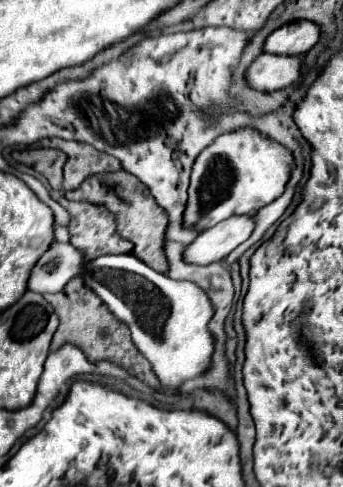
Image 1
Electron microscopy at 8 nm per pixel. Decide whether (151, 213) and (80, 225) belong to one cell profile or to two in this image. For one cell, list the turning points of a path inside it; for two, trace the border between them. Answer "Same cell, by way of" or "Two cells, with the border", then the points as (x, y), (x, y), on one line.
Two cells, with the border (65, 198), (70, 201), (85, 201), (106, 207), (115, 217), (117, 232), (134, 245), (132, 253)

